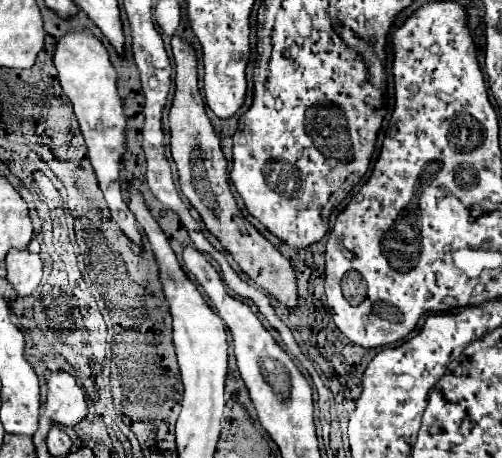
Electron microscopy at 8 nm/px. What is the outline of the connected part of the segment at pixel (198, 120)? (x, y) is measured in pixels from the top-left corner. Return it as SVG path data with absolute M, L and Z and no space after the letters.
M172 37L172 57L176 61L176 95L170 107L170 151L178 167L178 183L186 199L202 217L206 229L222 243L224 251L232 255L240 271L256 285L268 291L286 309L296 309L298 287L296 275L286 257L276 251L242 215L228 185L228 161L220 149L220 139L206 115L204 101L198 89L198 57L190 43L182 37Z

